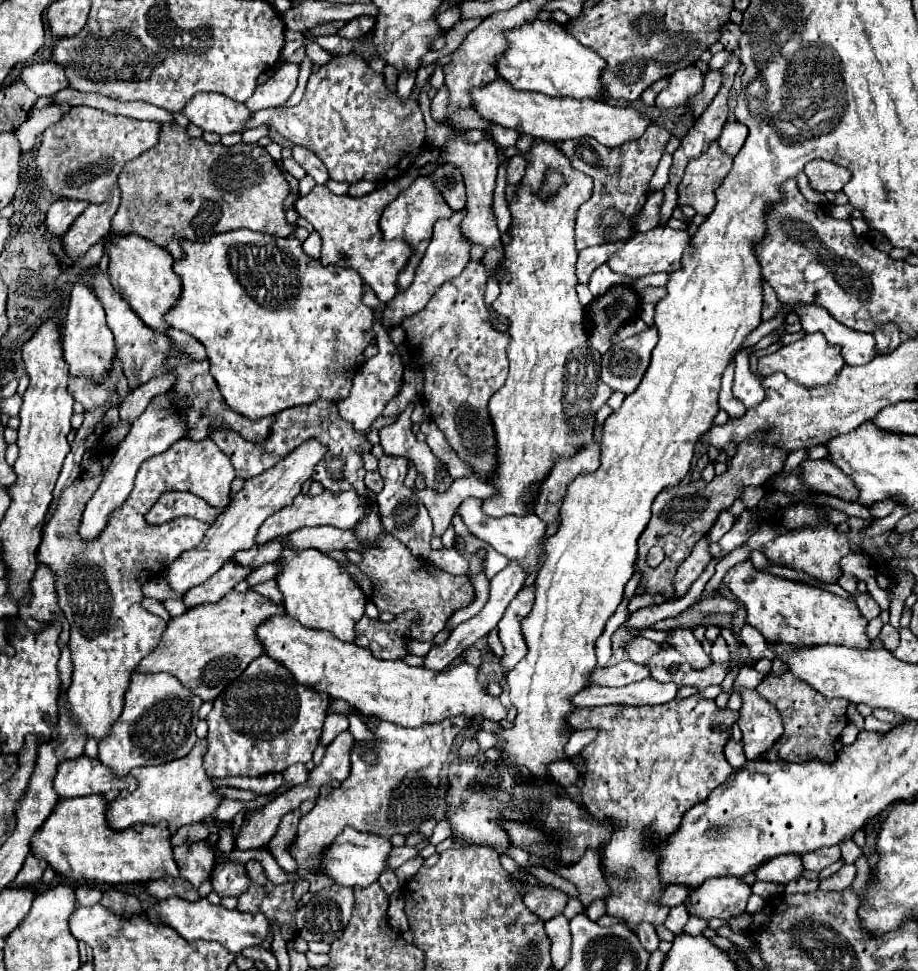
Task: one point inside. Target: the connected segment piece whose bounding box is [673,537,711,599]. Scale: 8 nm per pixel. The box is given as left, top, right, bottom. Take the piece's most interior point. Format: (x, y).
(692, 567)

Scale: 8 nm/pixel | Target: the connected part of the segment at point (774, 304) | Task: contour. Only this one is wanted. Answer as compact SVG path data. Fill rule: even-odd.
M763 283L763 321L769 321L775 313L779 313L781 301L777 299L775 291L767 283Z

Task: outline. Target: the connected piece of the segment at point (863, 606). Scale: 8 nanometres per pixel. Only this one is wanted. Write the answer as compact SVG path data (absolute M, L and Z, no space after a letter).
M861 593L857 597L857 605L859 605L859 611L865 619L875 619L881 613L881 607L875 603L875 599L869 593Z

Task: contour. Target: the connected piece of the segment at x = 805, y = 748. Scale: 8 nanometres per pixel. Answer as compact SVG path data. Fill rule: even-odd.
M783 673L783 675L767 675L763 677L761 685L757 687L757 693L773 703L777 711L783 717L785 733L775 747L767 753L765 759L769 761L789 761L789 763L803 763L803 761L825 761L831 763L835 761L835 741L839 739L841 731L847 725L847 701L845 699L827 699L819 691L815 691L811 685L805 681L797 679L793 673Z

